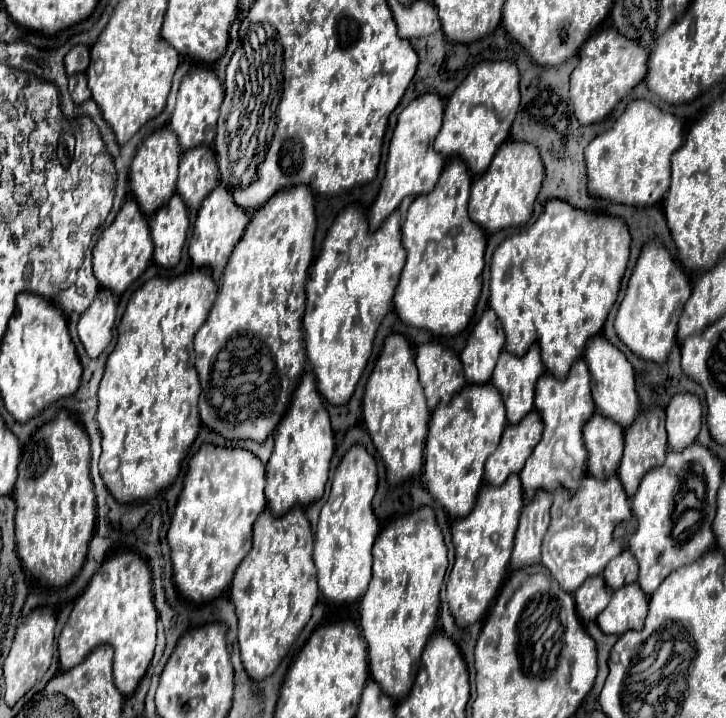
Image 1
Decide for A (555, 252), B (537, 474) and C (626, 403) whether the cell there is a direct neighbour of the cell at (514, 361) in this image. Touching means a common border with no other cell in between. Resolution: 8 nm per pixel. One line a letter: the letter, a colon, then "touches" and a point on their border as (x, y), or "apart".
A: touches (526, 351)
B: touches (535, 389)
C: apart

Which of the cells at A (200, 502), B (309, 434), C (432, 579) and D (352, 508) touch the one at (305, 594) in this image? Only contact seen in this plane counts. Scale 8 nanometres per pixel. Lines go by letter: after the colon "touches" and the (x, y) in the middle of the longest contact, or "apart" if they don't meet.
A: touches (250, 548)
B: touches (285, 511)
C: apart
D: touches (314, 566)

